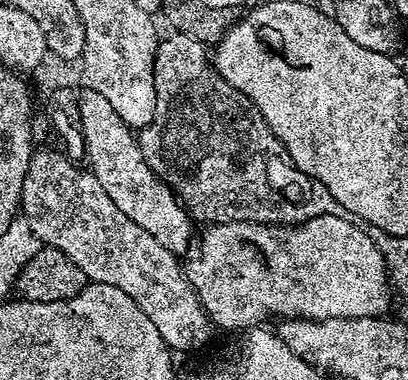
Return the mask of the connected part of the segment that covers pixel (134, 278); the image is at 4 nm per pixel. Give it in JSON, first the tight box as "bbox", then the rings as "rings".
{"bbox":[19,152,215,353],"rings":[[[34,152],[21,187],[19,213],[42,246],[63,251],[63,255],[67,255],[67,259],[71,259],[71,263],[75,263],[75,267],[79,267],[79,271],[83,271],[83,275],[92,284],[119,287],[119,291],[130,297],[139,311],[143,311],[143,315],[147,315],[147,319],[155,323],[159,335],[163,335],[170,350],[177,352],[178,349],[181,353],[189,353],[192,349],[201,349],[208,343],[209,336],[215,333],[213,322],[201,308],[192,287],[183,276],[182,262],[167,248],[161,247],[127,215],[123,215],[104,194],[88,169],[67,160],[64,153]]]}

